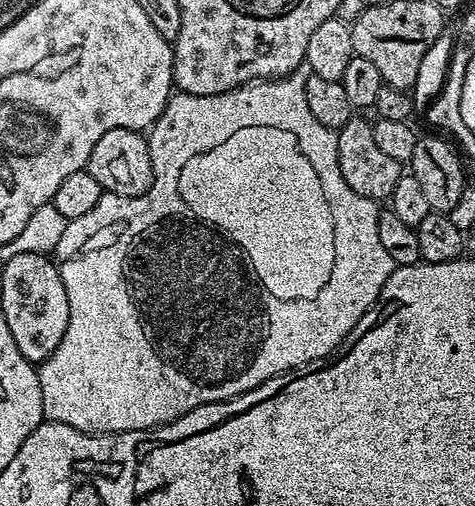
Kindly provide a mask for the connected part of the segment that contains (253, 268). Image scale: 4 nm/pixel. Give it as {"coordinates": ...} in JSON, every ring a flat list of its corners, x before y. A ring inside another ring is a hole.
{"coordinates":[[302,66,292,71,290,75,284,75,281,79,247,83,244,87,216,95,172,94,161,117,150,127,149,134,146,136,149,157,153,161,151,188,135,199,122,199,119,195,104,193,101,201,97,201,97,205,93,205,93,209,89,209,89,213,85,213,85,217,68,219,65,233,61,236,61,241,57,241,57,249,53,255,61,273,61,285,65,285,65,297,69,297,69,325,65,329,65,337,61,337,61,345,57,345,57,349,53,349,49,358,44,359,37,367,41,381,43,413,50,422,64,423,78,431,86,431,89,435,113,435,117,431,148,431,150,427,160,427,162,423,171,423,174,419,180,419,185,413,189,413,201,405,223,403,227,399,235,399,238,395,253,390,257,385,285,374,286,371,292,371,305,366,306,363,315,363,318,359,327,358,340,347,343,338,354,329,357,321,361,321,365,312,375,304,385,281,389,281,392,271,396,268,389,253,385,253,385,248,381,245,381,236,377,234,377,221,381,207,376,200,361,197,361,193,353,193,353,189,349,189,349,185,345,185,345,177,341,177,341,165,337,161,337,134,330,131,325,125,321,125,321,121,317,121,317,117,313,117,313,112,309,110,309,104,305,102,305,85,308,74,306,66]]}

